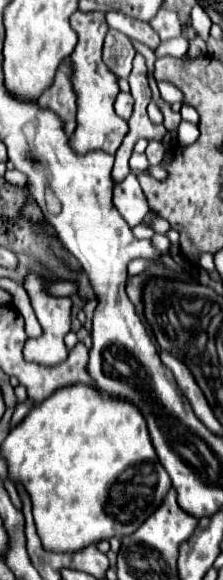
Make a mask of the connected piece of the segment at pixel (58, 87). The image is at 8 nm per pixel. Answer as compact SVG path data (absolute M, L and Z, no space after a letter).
M68 59L58 69L58 75L50 89L38 99L40 109L54 111L64 123L64 133L70 137L76 129L76 95L70 85L70 63Z

